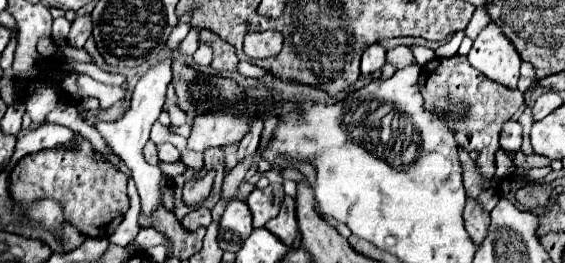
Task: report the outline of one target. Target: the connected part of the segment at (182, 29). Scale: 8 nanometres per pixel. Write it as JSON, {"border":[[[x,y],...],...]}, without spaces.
{"border":[[[182,20],[182,22],[178,22],[178,26],[172,30],[172,34],[170,34],[170,38],[168,38],[168,42],[166,42],[166,48],[170,48],[170,50],[174,50],[184,38],[186,38],[186,34],[188,34],[188,30],[190,30],[190,26],[188,26],[188,20]]]}

